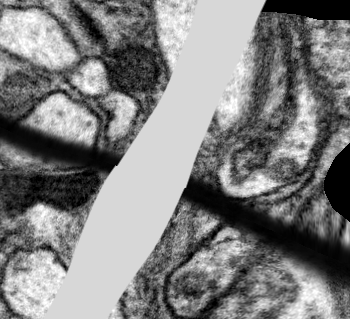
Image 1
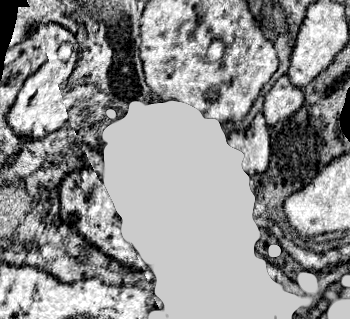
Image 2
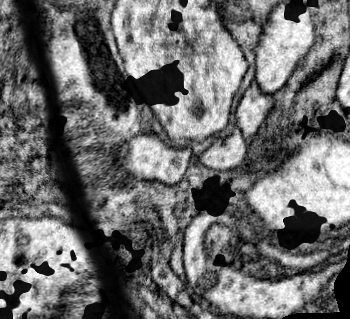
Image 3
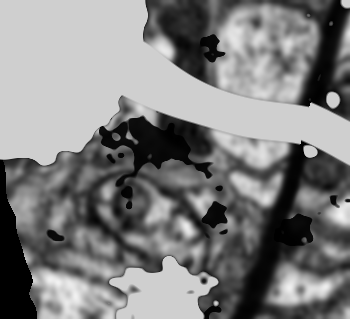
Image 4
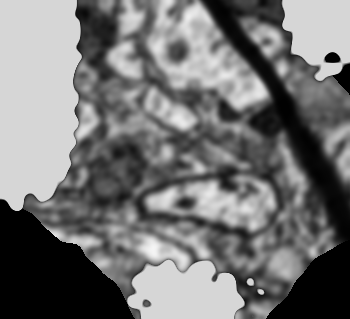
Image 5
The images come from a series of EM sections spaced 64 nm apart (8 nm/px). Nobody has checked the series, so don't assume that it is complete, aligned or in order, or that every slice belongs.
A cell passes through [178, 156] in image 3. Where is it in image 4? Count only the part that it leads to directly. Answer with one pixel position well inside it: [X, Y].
[268, 193]

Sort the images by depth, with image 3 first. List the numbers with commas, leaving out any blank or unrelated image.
3, 5, 2, 1, 4

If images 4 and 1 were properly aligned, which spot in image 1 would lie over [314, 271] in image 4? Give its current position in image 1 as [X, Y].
[287, 115]

